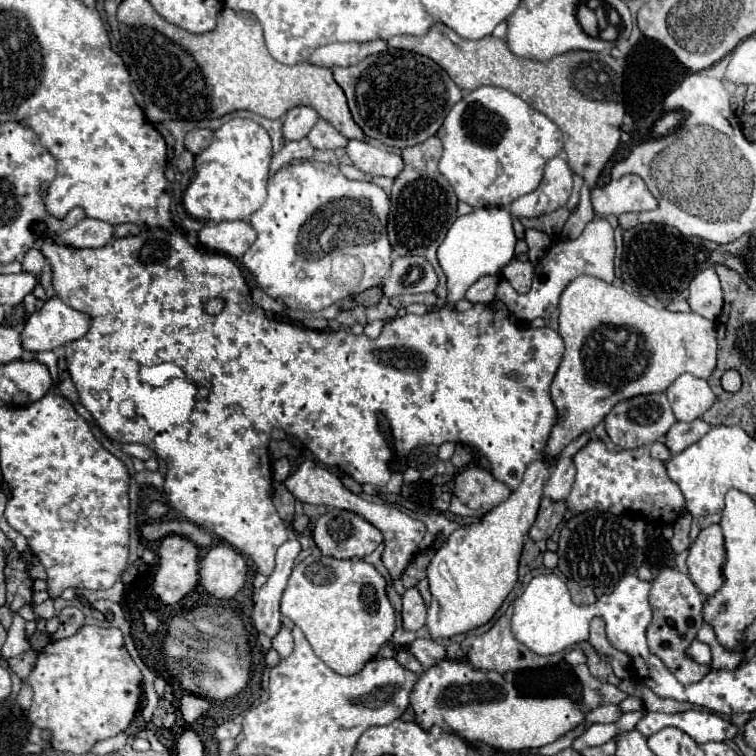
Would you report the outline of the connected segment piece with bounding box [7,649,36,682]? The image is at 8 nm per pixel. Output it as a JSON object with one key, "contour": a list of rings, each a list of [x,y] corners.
{"contour":[[[29,649],[18,657],[7,659],[7,663],[9,663],[11,671],[14,674],[19,675],[22,682],[25,682],[25,679],[29,677],[29,674],[33,670],[33,667],[36,663],[34,658],[34,652],[32,649]]]}

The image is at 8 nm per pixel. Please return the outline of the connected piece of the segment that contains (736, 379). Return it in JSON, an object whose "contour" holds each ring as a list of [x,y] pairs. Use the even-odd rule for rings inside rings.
{"contour":[[[735,369],[725,371],[723,377],[721,377],[721,385],[723,385],[723,389],[727,393],[737,393],[741,389],[741,375],[739,375],[739,371],[735,371]]]}

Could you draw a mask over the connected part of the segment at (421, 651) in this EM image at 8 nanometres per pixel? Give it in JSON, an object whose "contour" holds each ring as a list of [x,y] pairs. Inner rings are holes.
{"contour":[[[415,639],[413,643],[409,643],[409,651],[421,661],[425,669],[447,659],[447,649],[433,639]]]}

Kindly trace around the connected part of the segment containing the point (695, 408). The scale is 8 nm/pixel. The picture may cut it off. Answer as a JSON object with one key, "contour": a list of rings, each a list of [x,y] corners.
{"contour":[[[689,373],[675,379],[675,383],[667,389],[667,397],[677,421],[699,419],[715,401],[715,393],[709,383]]]}

